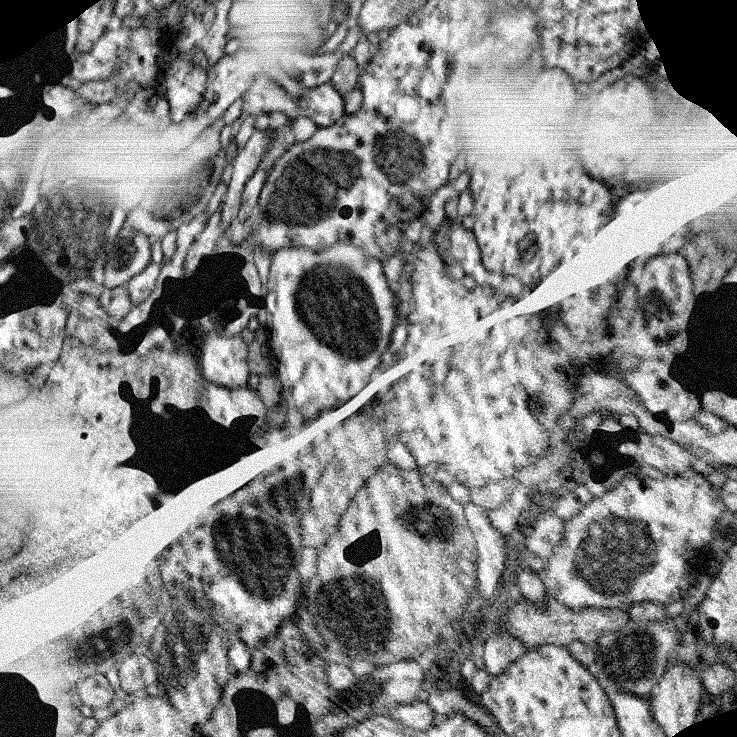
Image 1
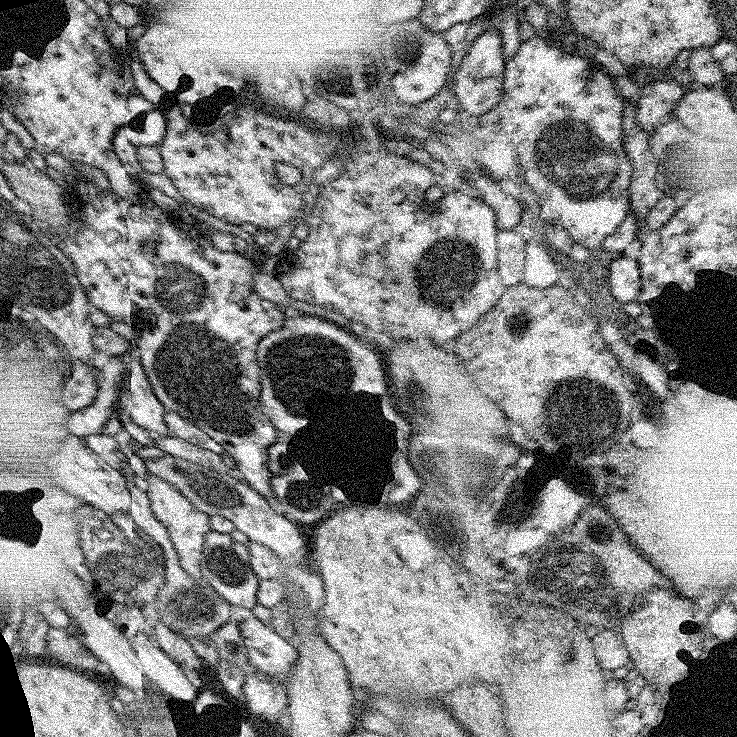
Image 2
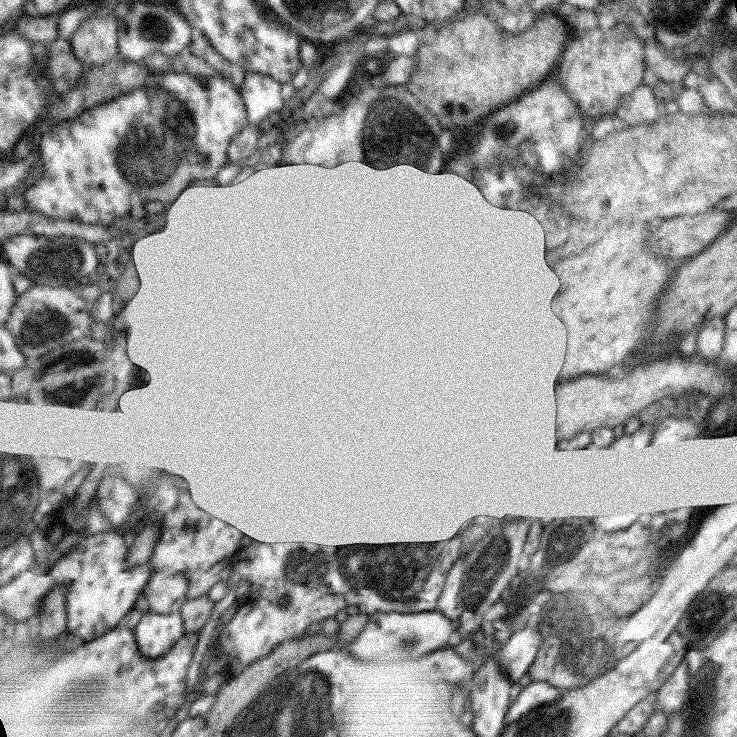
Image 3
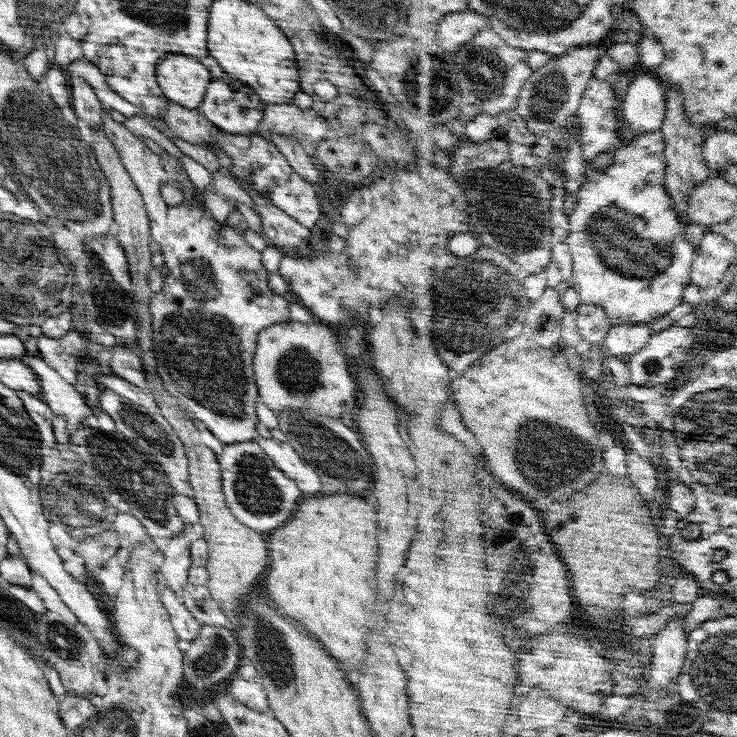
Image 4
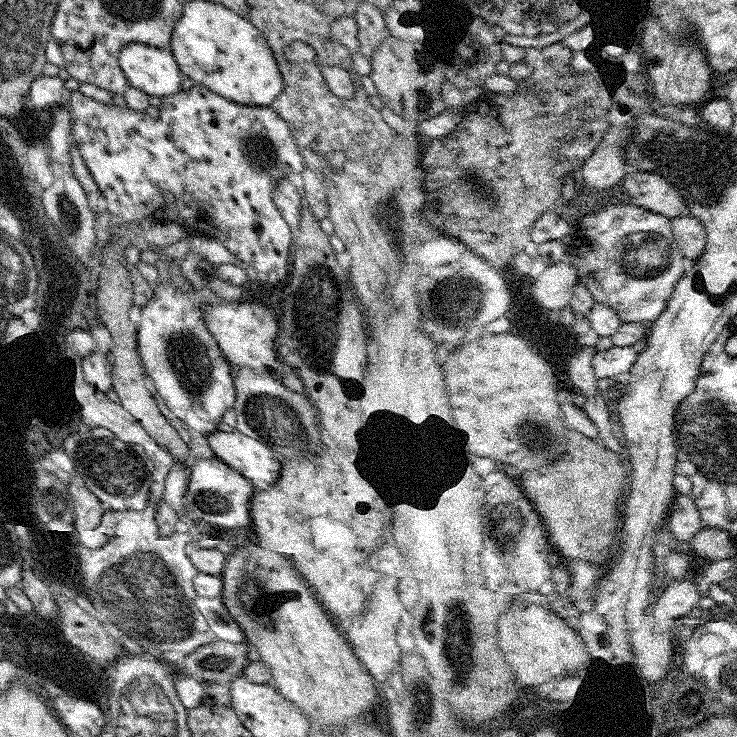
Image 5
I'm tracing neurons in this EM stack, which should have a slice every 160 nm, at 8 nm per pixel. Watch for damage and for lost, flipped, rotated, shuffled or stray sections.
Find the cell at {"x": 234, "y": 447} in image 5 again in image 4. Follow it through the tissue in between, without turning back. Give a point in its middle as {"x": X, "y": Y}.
{"x": 286, "y": 459}

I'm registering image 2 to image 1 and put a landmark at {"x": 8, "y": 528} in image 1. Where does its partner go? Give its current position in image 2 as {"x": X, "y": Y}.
{"x": 480, "y": 731}

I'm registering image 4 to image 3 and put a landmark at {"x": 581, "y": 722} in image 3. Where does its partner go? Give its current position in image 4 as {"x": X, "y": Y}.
{"x": 5, "y": 469}

